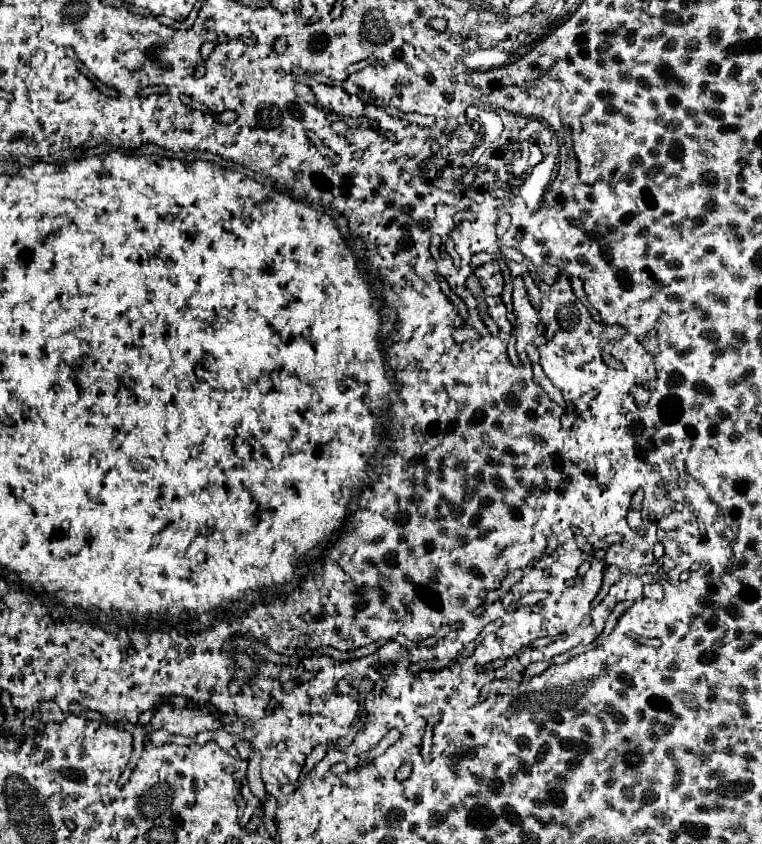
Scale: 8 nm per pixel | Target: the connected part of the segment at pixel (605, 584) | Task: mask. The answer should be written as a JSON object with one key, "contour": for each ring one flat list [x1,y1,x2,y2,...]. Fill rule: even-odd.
{"contour":[[606,560,606,562,603,568,602,585,597,596,591,603,592,608,597,606,606,597,610,588,621,578,620,567,614,564,614,560]]}

